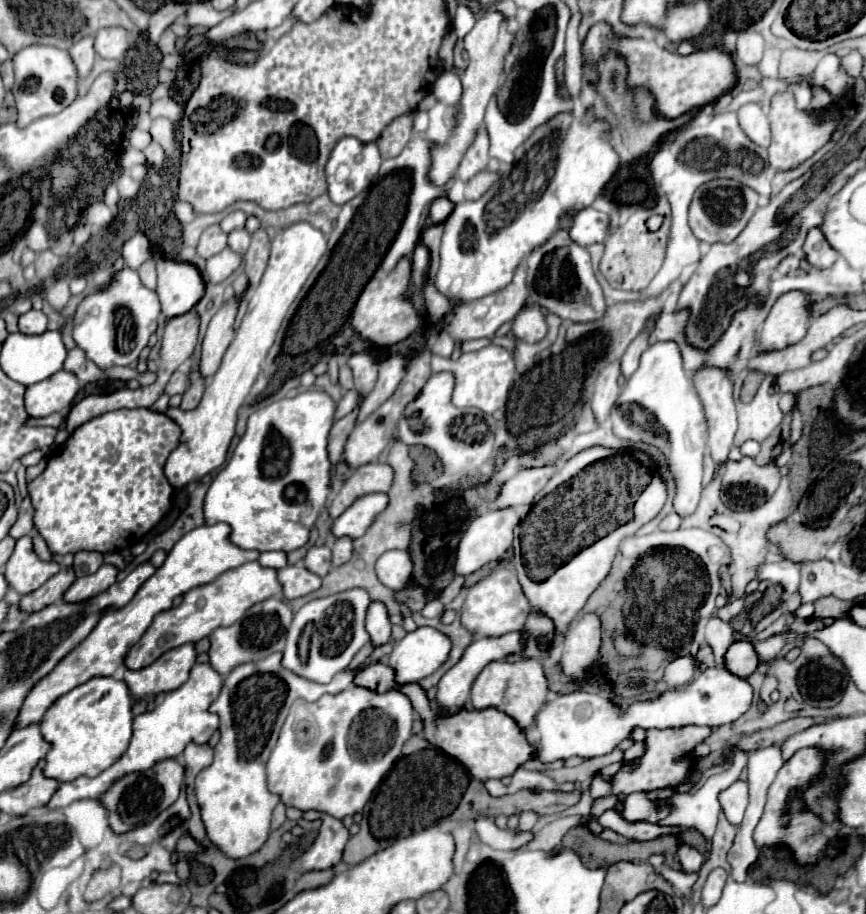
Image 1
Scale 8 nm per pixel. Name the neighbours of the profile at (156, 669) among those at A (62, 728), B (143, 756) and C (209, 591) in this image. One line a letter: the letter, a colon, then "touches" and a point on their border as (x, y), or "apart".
A: touches (129, 689)
B: touches (182, 683)
C: touches (160, 655)

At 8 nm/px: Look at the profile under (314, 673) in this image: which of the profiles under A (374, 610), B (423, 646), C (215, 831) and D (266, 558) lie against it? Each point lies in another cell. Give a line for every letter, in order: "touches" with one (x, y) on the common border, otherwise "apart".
A: touches (364, 622)
B: apart
C: touches (307, 677)
D: apart

